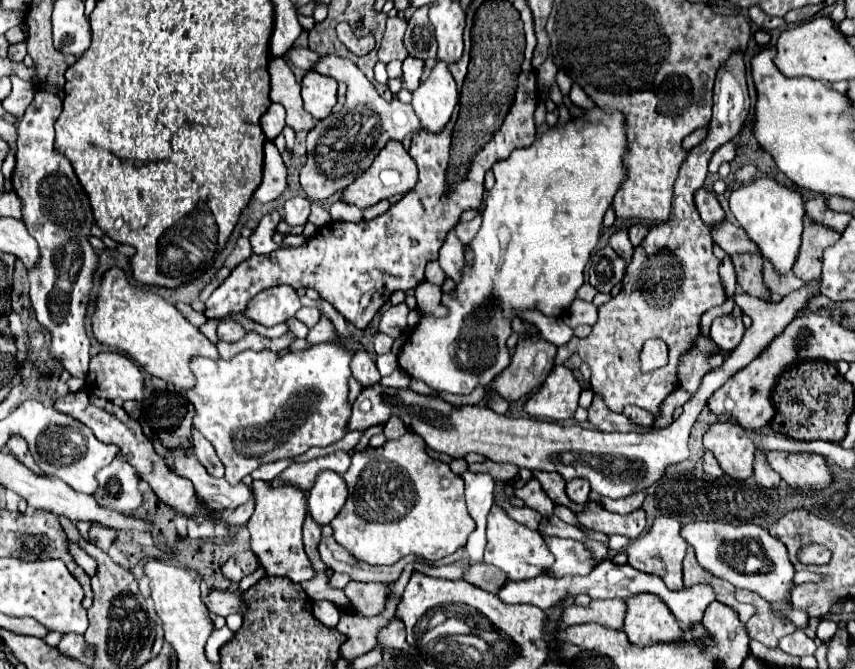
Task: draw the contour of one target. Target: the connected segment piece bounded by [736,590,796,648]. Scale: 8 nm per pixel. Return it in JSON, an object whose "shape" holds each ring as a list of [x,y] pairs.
{"shape":[[[736,590],[736,600],[738,602],[748,602],[756,608],[754,616],[746,622],[748,634],[752,640],[762,642],[768,648],[778,648],[780,638],[786,634],[792,634],[796,628],[792,628],[792,624],[788,624],[788,620],[782,620],[780,616],[775,616],[770,612],[768,604],[764,604],[764,600],[760,600],[760,596],[756,596],[750,590]]]}

